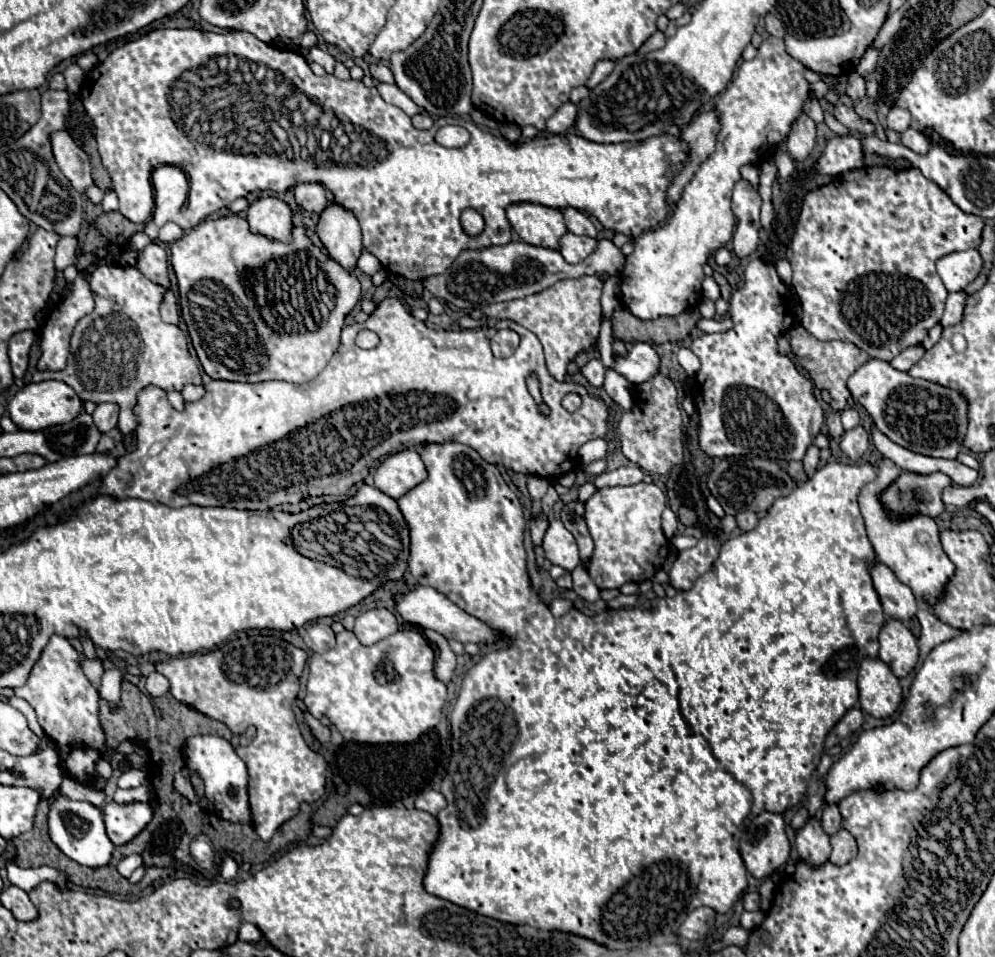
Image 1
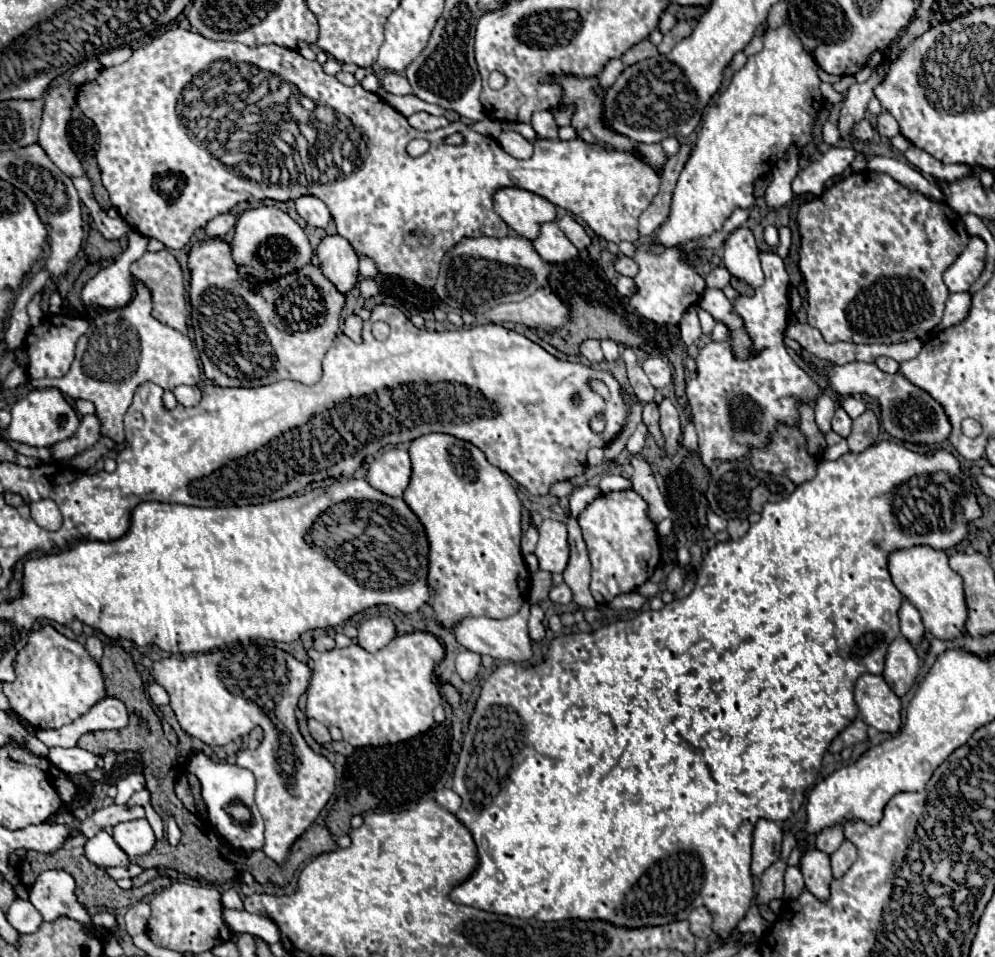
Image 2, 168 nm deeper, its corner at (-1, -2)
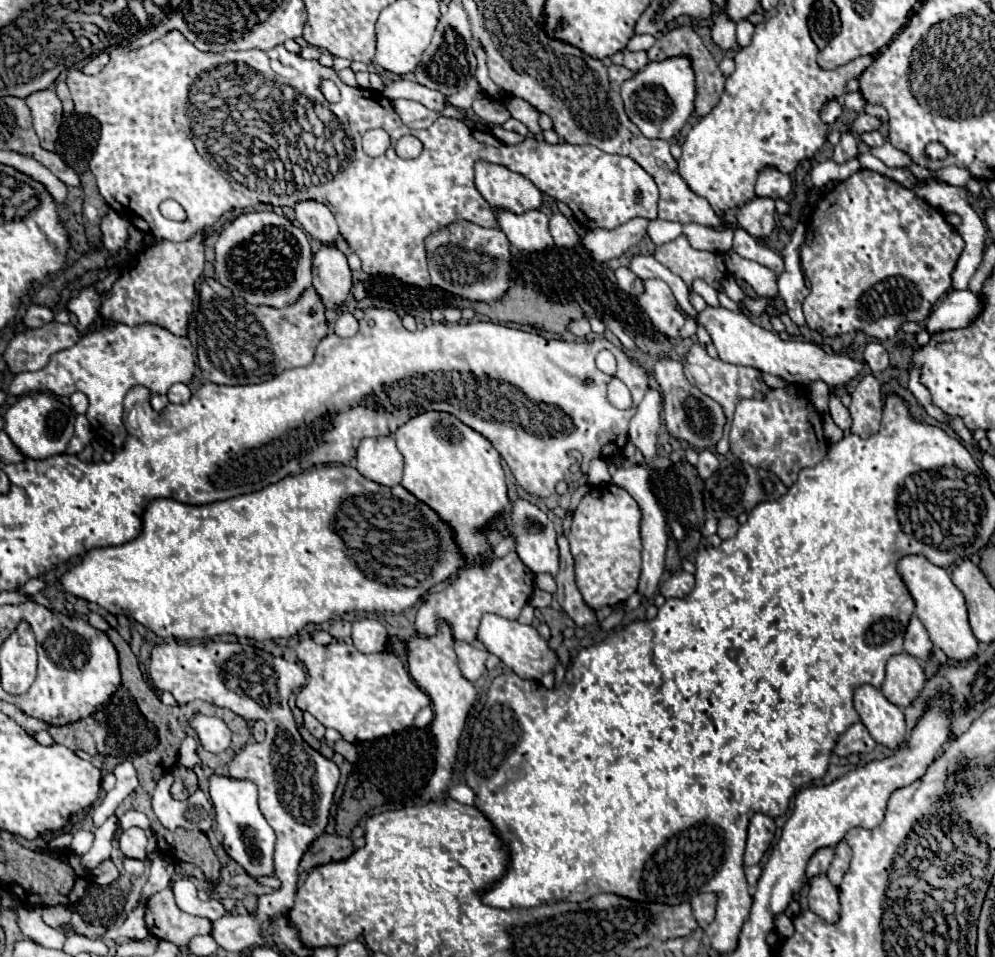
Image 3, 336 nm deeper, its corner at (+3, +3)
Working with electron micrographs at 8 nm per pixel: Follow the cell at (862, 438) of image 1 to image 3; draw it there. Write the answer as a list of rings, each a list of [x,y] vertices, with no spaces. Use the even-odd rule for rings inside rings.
[[[864,376],[852,394],[850,414],[852,414],[852,428],[850,432],[868,438],[878,432],[882,420],[882,394],[880,384],[874,376]]]

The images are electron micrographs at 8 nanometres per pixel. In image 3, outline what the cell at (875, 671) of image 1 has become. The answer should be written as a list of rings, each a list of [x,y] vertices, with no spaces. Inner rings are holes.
[[[862,684],[854,690],[854,708],[872,738],[888,748],[898,748],[906,736],[902,710],[892,704],[880,688]]]

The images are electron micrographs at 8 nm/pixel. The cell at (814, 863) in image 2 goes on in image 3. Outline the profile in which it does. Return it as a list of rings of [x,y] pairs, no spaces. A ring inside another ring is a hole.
[[[816,874],[808,882],[806,902],[808,902],[808,908],[816,912],[820,918],[824,918],[826,922],[836,922],[838,910],[840,910],[838,890],[836,886],[832,886],[832,882],[828,882],[826,874]]]

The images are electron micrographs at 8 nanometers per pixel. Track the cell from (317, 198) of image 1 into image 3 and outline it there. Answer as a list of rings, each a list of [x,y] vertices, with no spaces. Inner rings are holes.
[[[304,200],[294,206],[296,218],[302,224],[302,228],[322,244],[334,244],[340,238],[336,220],[328,206],[316,200]]]

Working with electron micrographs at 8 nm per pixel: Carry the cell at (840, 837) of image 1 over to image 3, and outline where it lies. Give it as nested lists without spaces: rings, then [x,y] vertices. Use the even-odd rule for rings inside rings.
[[[840,840],[840,842],[836,844],[834,860],[832,860],[832,864],[830,864],[828,872],[826,872],[828,878],[830,878],[830,882],[832,882],[834,886],[838,886],[838,884],[842,882],[842,876],[844,876],[844,872],[848,870],[848,864],[850,864],[850,856],[852,856],[850,846],[848,846],[844,840]]]

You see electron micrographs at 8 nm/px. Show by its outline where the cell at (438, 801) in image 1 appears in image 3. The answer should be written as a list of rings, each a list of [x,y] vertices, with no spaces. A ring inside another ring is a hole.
[[[464,784],[452,786],[452,788],[448,790],[448,796],[450,796],[452,800],[460,802],[460,804],[472,804],[472,802],[474,802],[474,794],[472,794],[472,790],[470,790],[468,786],[464,786]]]

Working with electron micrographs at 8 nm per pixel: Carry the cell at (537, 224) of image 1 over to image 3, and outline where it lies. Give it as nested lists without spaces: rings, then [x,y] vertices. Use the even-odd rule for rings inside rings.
[[[476,162],[476,188],[494,210],[524,214],[542,208],[542,192],[528,178],[498,164]]]

